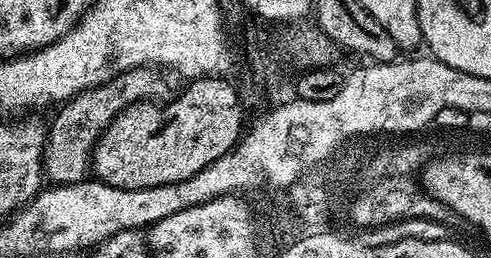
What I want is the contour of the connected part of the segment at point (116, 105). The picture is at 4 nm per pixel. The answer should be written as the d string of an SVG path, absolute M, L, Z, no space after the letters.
M136 67L90 91L83 91L63 104L55 112L57 115L53 117L52 124L47 124L46 127L43 178L57 187L85 182L93 170L92 155L96 145L116 116L135 103L163 105L173 98L174 90L163 77L165 78L159 70L151 67Z

